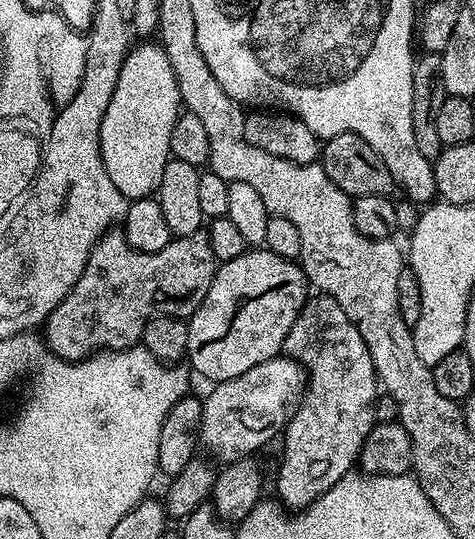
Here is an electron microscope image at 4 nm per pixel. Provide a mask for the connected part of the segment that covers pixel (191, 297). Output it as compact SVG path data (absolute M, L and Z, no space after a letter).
M108 229L103 232L100 239L95 242L93 249L89 253L89 261L85 265L85 269L81 273L81 277L77 277L77 285L73 285L73 289L69 289L69 293L61 301L61 305L57 309L53 309L53 313L48 317L45 324L45 342L52 355L57 355L61 359L70 359L78 361L86 359L88 355L96 354L100 351L124 351L126 347L134 347L143 338L143 330L148 321L154 315L171 315L174 319L187 319L193 312L199 308L201 301L205 301L205 293L209 293L209 285L215 276L215 268L217 260L213 257L213 248L209 245L209 237L206 230L200 229L189 233L188 235L181 235L172 238L169 245L165 245L165 249L161 249L157 253L141 253L135 251L128 245L126 237L124 237L122 230Z

